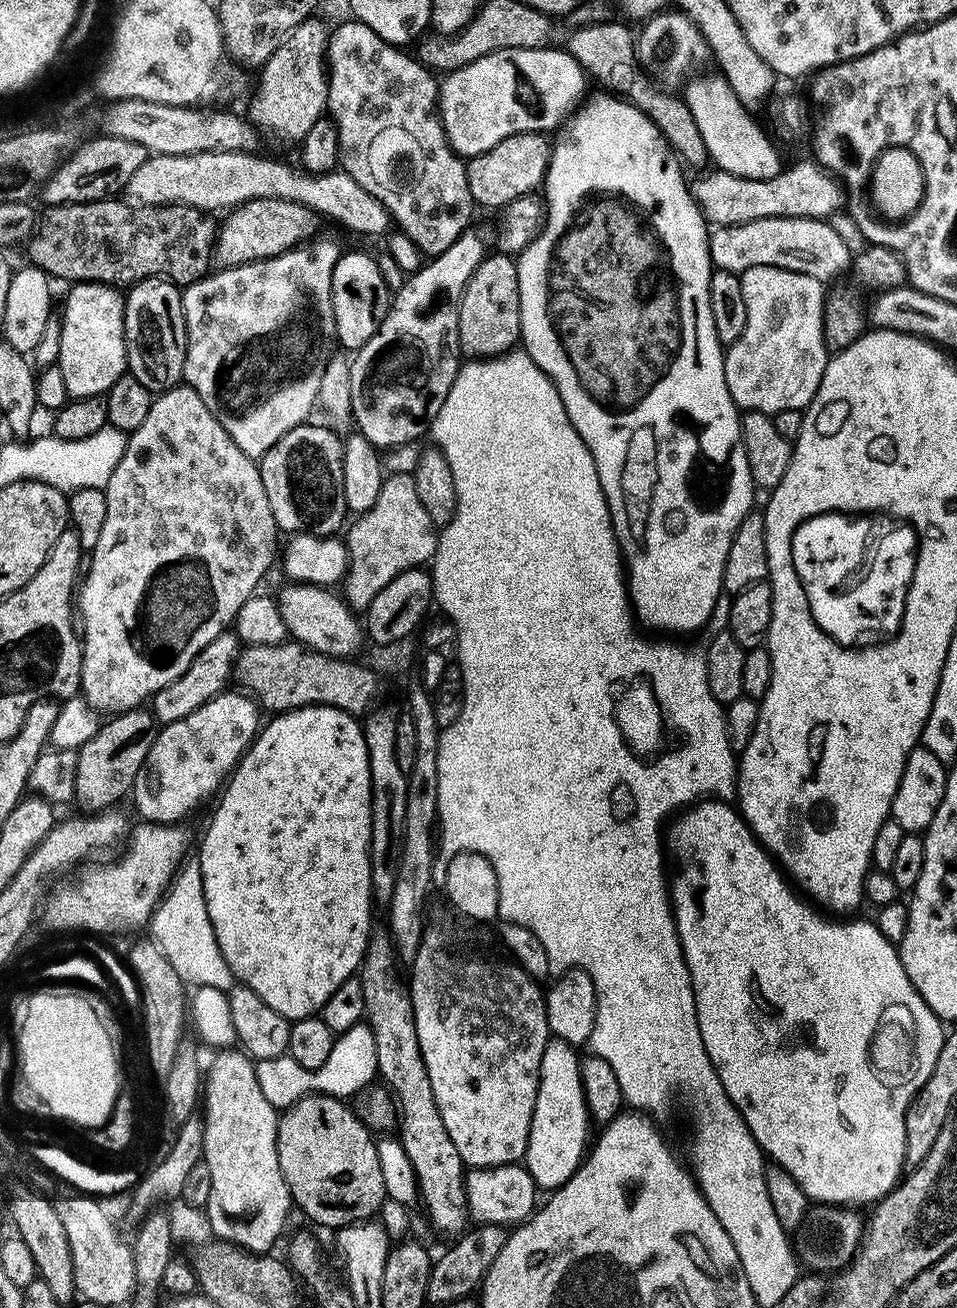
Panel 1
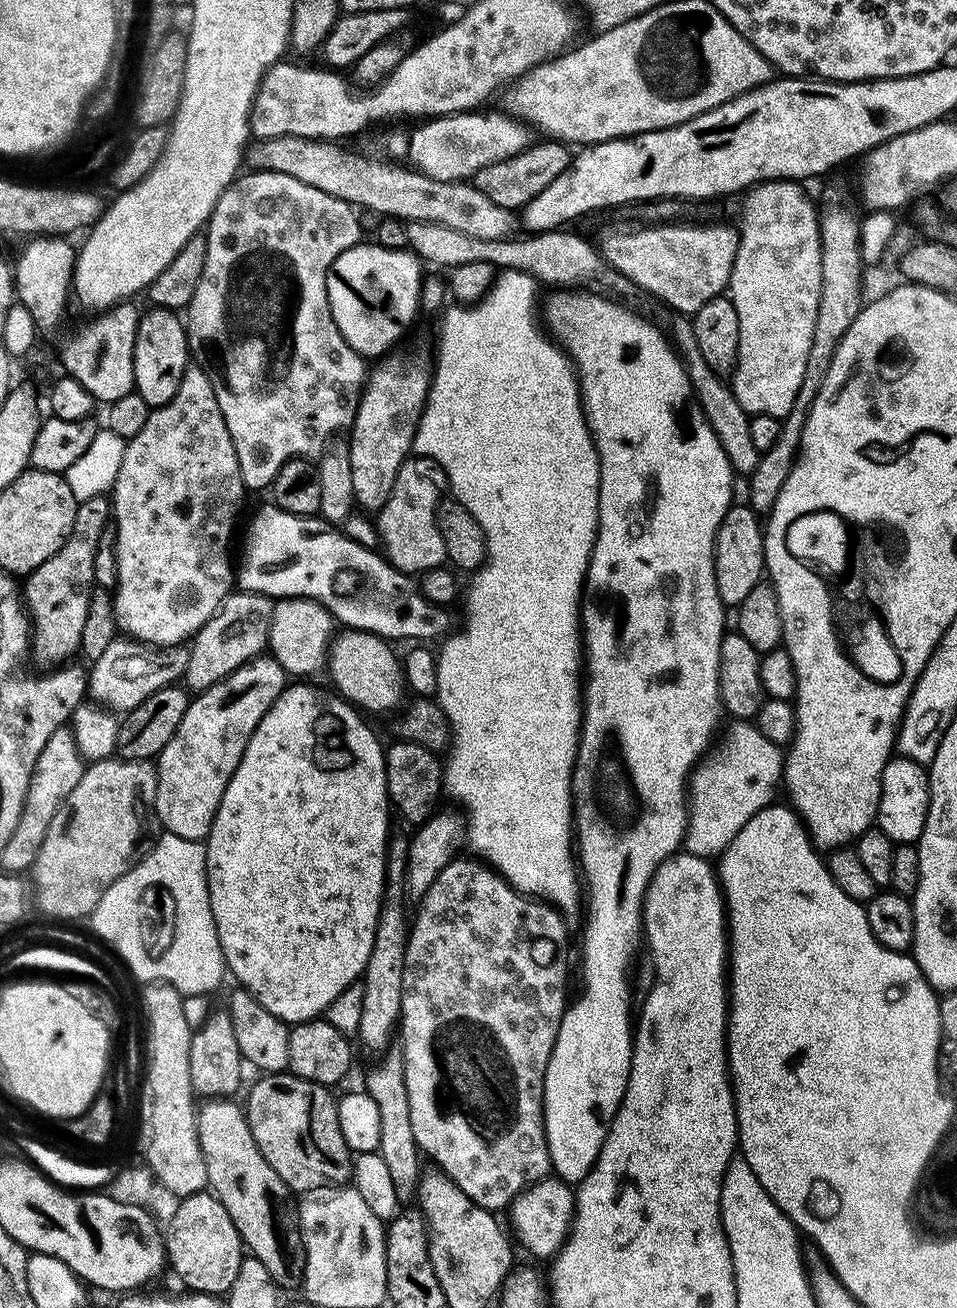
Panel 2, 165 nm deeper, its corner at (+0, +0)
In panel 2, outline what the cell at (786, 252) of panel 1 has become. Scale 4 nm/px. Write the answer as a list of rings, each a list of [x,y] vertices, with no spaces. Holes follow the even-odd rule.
[[[665,222],[665,223],[649,223],[647,226],[638,226],[640,228],[612,228],[605,234],[601,240],[598,240],[600,255],[603,256],[605,262],[619,270],[623,276],[630,278],[632,283],[640,287],[641,292],[649,297],[658,299],[664,303],[673,312],[682,312],[685,314],[694,314],[698,310],[702,310],[702,306],[706,306],[706,302],[710,302],[710,298],[721,295],[727,289],[730,282],[730,274],[734,266],[734,258],[738,254],[738,246],[740,245],[740,233],[735,227],[731,228],[728,224],[684,224],[685,222]]]

